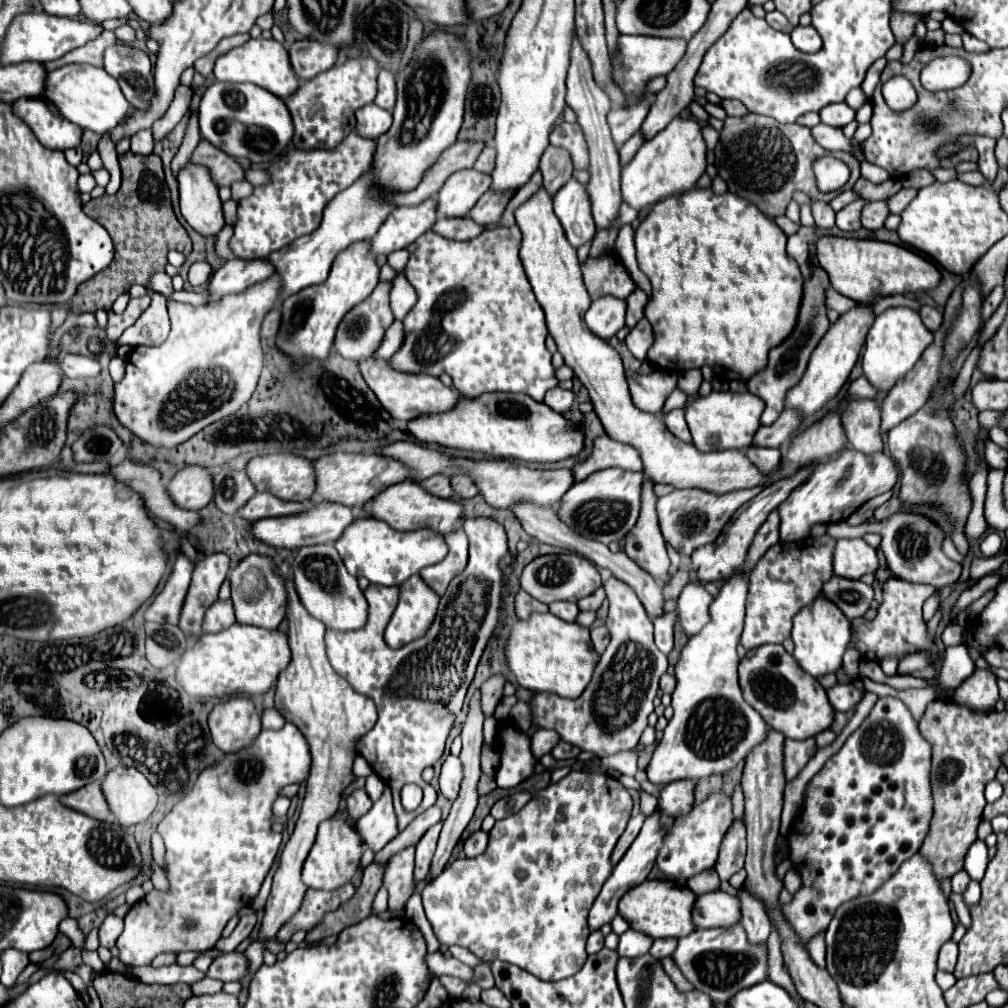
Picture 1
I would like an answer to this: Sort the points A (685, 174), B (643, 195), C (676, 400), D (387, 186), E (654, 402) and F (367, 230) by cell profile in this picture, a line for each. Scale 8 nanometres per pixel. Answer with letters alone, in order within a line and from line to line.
A B
C
D F
E

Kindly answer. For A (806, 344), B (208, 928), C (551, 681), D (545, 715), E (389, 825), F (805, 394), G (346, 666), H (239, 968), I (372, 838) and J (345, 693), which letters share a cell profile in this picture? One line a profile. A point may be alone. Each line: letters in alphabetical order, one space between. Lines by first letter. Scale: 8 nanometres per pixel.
A
B
C
D
E I
F
G
H
J

